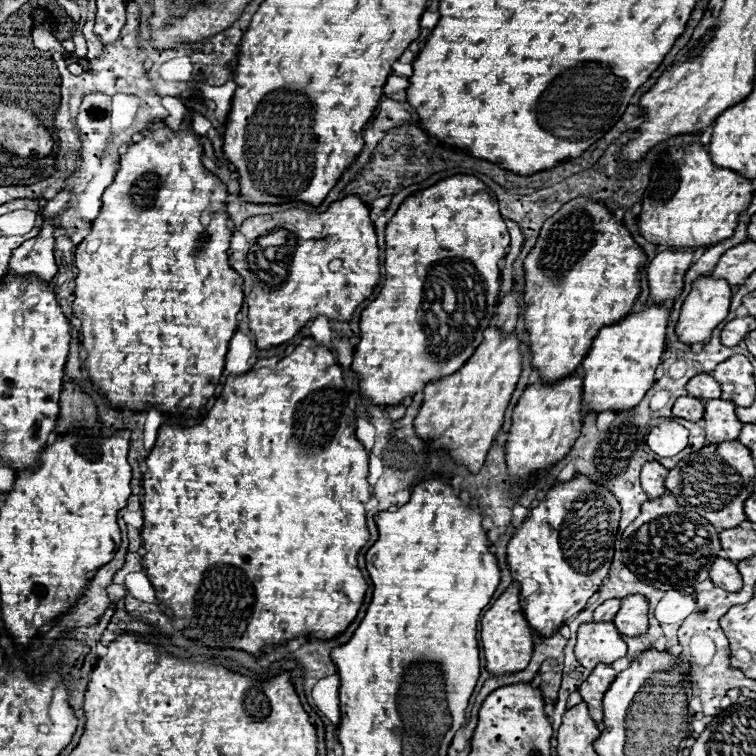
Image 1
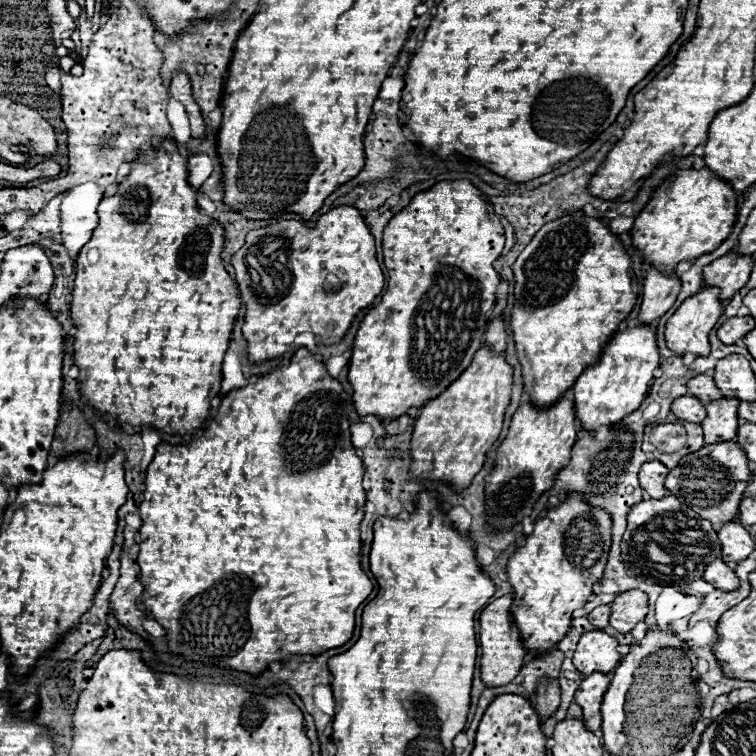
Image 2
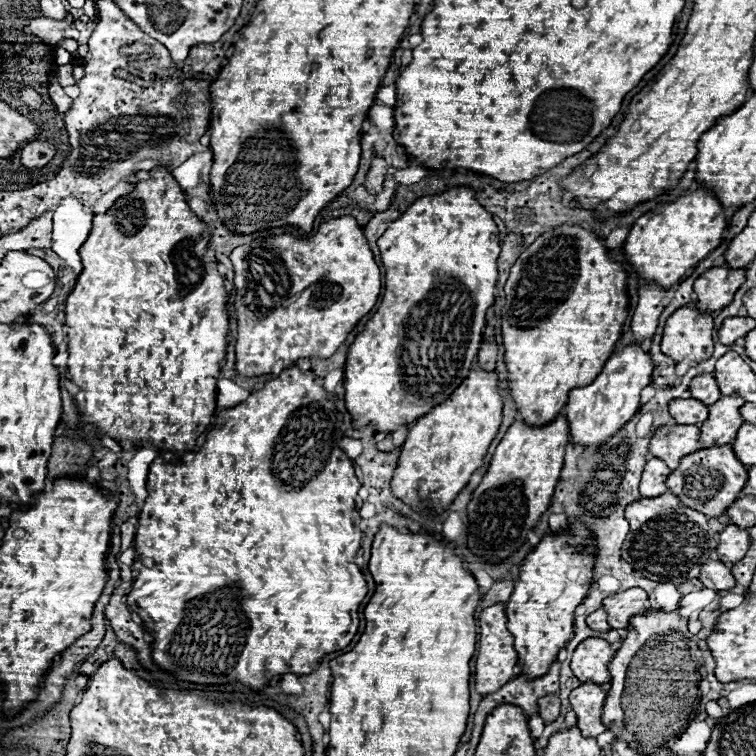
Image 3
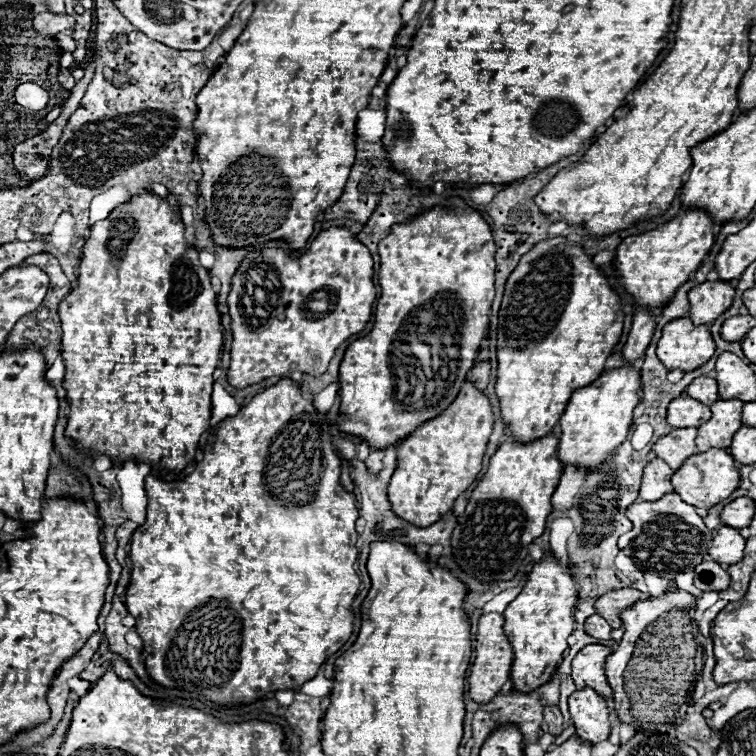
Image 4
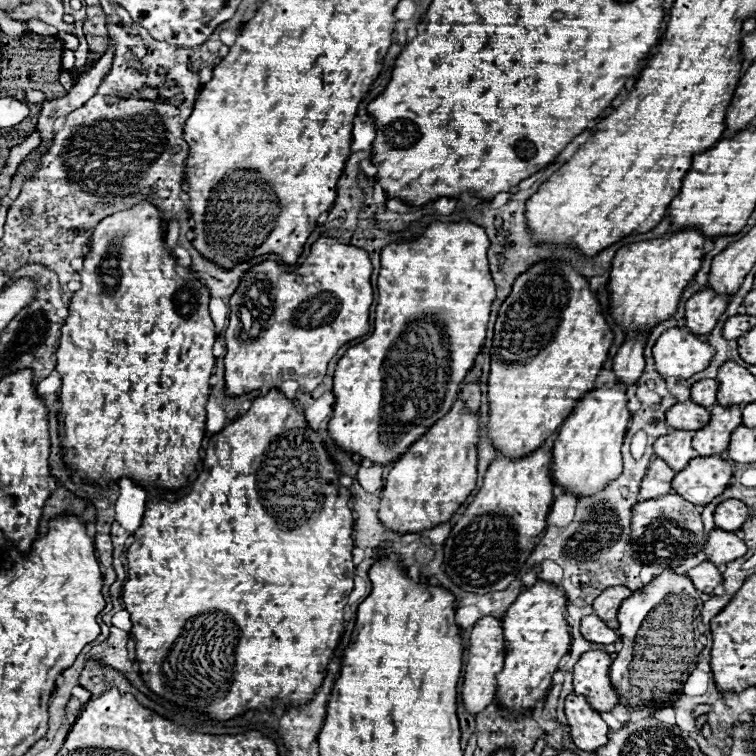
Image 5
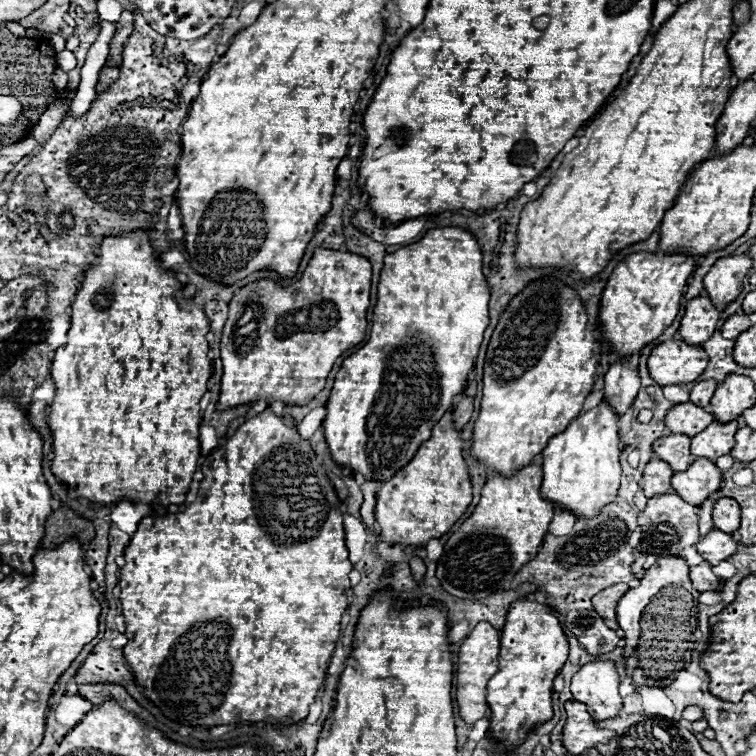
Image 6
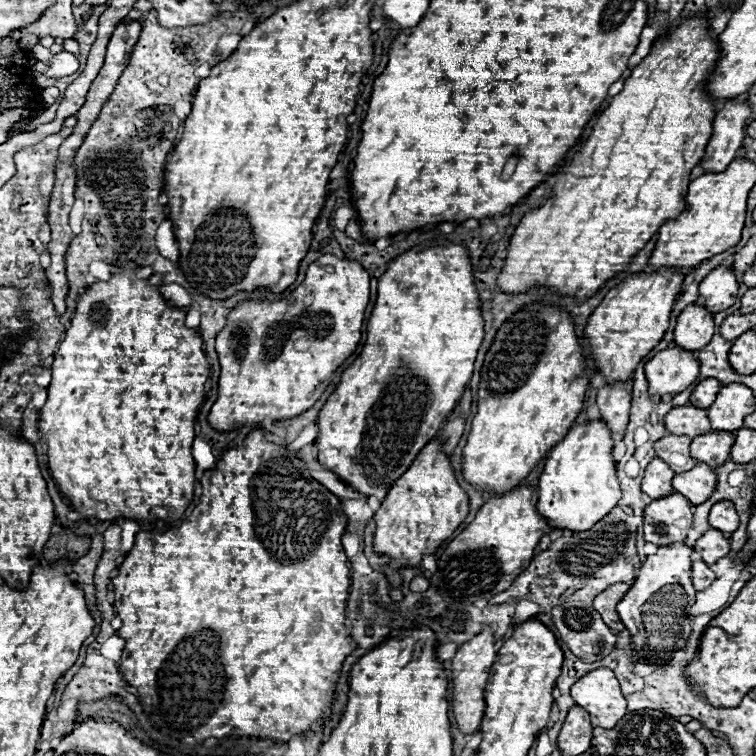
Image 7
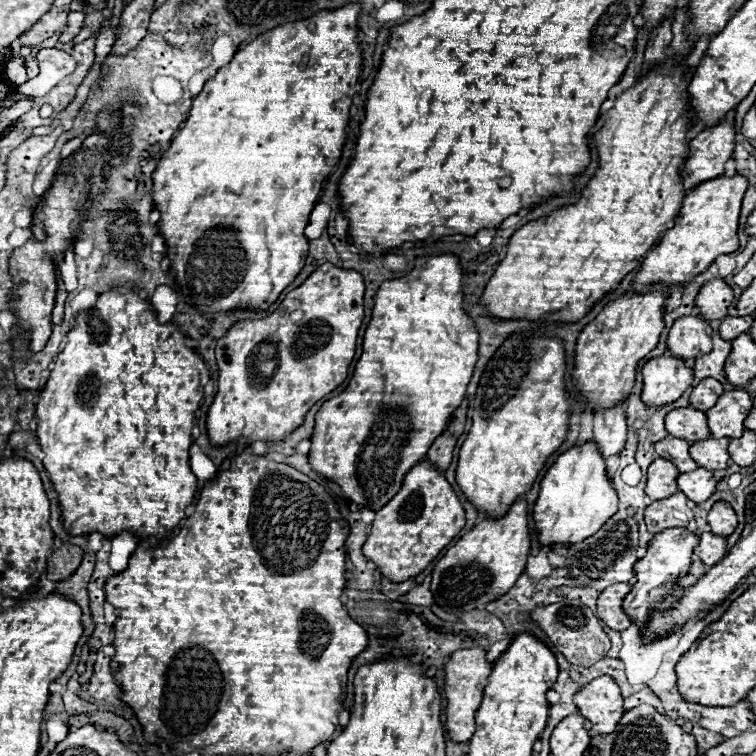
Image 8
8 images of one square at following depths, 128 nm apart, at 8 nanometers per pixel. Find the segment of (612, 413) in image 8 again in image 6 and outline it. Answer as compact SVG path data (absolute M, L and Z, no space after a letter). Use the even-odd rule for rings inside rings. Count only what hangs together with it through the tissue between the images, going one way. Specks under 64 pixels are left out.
M636 360L616 362L604 376L604 402L608 402L618 416L624 416L632 406L640 388L638 368L634 362Z

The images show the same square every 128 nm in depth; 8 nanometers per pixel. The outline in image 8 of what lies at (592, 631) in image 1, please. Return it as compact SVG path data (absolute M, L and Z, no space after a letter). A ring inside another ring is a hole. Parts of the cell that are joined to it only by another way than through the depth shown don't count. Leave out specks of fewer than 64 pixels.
M610 676L592 680L592 684L574 696L574 704L578 706L580 714L592 722L590 736L612 734L624 714L620 688Z

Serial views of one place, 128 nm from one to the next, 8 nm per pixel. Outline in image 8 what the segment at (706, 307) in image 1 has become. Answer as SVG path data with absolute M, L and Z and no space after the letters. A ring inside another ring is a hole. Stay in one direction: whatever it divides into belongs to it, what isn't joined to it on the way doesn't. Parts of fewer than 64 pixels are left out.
M660 356L648 360L642 368L642 376L642 402L650 408L676 402L692 384L692 370L686 368L682 358L674 356Z

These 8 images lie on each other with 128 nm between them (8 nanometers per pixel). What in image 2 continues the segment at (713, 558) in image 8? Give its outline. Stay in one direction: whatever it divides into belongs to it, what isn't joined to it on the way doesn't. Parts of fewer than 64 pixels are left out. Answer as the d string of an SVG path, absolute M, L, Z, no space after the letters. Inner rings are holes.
M738 522L724 524L722 530L718 530L718 538L722 544L722 560L726 562L740 562L748 558L748 554L754 550L754 540L750 538L750 532Z

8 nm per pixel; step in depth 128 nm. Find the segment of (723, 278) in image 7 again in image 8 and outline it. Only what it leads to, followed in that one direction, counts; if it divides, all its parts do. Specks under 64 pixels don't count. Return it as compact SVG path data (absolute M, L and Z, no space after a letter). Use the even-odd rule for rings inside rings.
M714 278L706 286L700 288L696 296L696 308L704 320L722 320L728 314L728 306L734 300L732 288L726 286L724 280Z

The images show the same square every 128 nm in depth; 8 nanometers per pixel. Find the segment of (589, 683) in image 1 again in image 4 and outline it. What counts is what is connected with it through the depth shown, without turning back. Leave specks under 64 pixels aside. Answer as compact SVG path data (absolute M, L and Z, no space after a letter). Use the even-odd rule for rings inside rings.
M584 688L576 690L568 698L568 710L574 720L576 736L582 742L598 744L610 736L610 720L606 710L606 700L600 698L594 690Z

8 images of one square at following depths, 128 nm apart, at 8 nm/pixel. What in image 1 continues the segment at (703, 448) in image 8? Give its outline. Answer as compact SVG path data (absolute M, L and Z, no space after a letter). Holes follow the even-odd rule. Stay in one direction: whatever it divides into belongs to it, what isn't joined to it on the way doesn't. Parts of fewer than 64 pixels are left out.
M718 398L716 402L706 402L704 406L706 406L704 430L708 444L736 440L742 430L742 422L734 414L736 404L732 400Z

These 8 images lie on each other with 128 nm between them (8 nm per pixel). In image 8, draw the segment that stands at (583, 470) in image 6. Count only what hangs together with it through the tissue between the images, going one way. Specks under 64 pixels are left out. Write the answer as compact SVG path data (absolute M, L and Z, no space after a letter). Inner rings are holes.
M594 442L574 446L560 454L540 482L540 496L534 506L534 528L542 546L578 544L590 538L618 510L618 496L606 476L606 464Z

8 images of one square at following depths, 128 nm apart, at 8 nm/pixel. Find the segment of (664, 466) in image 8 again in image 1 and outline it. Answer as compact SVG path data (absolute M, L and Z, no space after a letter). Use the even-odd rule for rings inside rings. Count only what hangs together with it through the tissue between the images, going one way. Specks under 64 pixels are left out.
M646 462L642 466L642 488L648 494L648 498L660 498L666 494L666 488L664 488L666 476L668 476L668 470L658 462Z

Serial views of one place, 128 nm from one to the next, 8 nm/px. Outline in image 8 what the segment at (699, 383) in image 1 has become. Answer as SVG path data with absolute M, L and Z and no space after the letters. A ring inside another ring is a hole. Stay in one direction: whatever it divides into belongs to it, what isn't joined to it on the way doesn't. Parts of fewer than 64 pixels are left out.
M706 378L704 382L700 382L698 386L694 386L692 394L690 394L690 406L696 410L708 410L716 404L716 400L722 394L722 384L716 382L714 378Z

